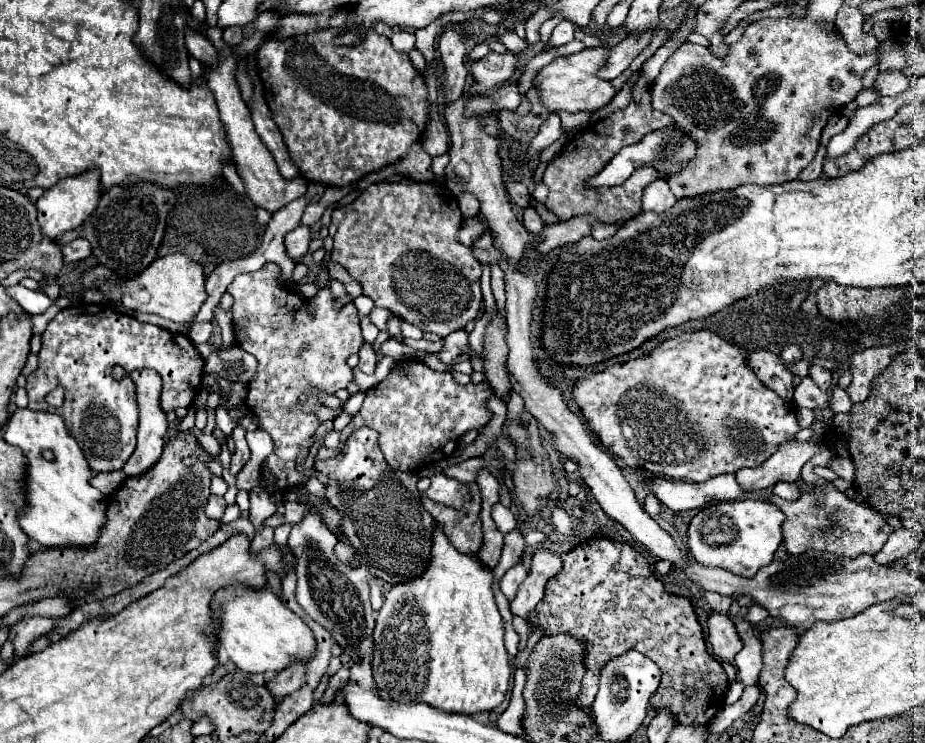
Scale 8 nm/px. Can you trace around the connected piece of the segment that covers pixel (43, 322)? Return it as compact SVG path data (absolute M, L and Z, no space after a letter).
M44 313L40 315L33 315L32 318L32 330L35 334L42 335L43 330L47 328L47 324L57 315L58 313Z

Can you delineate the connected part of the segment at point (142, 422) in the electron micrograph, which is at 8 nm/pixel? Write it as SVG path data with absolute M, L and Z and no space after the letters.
M133 370L131 380L135 382L137 388L137 406L139 406L139 432L137 432L137 448L133 452L133 456L127 460L127 464L123 466L123 472L127 476L137 476L143 474L145 470L149 470L161 456L163 452L163 444L165 444L165 432L167 432L167 418L165 412L161 410L159 404L159 392L161 392L161 378L153 372L153 370L143 370L143 378L141 378L141 370Z

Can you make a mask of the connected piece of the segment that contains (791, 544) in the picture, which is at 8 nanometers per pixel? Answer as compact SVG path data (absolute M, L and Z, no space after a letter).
M801 484L801 498L795 502L783 500L775 494L769 496L769 502L777 504L785 512L783 536L785 548L789 554L799 556L807 550L825 550L841 558L855 558L861 554L877 554L893 532L887 520L867 504L859 504L839 492L833 484L825 484L821 494L813 492L813 484Z

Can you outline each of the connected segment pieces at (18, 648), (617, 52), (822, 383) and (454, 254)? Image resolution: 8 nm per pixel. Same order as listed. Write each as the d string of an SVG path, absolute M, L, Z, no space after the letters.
M27 618L9 628L9 640L13 642L15 656L23 656L31 650L31 644L41 638L47 630L51 630L55 618Z
M649 30L643 38L625 38L625 40L619 42L617 46L613 46L613 48L609 50L609 56L607 56L607 60L605 60L605 66L597 72L597 76L603 78L603 80L613 80L613 78L617 78L623 70L629 68L631 60L633 60L635 56L639 56L641 50L649 44L651 34L653 34L653 30Z
M809 366L809 378L811 378L821 390L829 390L829 388L831 388L831 372L827 372L825 368Z
M403 180L399 184L389 184L389 182L371 184L351 204L335 208L331 220L333 220L333 226L337 228L337 234L333 236L335 246L333 246L333 252L331 252L331 260L341 264L363 286L363 294L369 296L377 306L387 308L391 314L399 316L401 320L407 320L409 324L419 326L423 332L433 332L433 334L437 334L441 338L445 338L451 332L463 330L467 322L471 322L471 320L475 320L479 316L481 306L483 306L483 296L481 296L481 286L479 286L481 264L473 258L469 246L463 246L463 244L457 242L457 232L461 228L461 212L459 212L459 206L457 206L457 198L443 184L439 184L439 182L411 182L411 180Z

